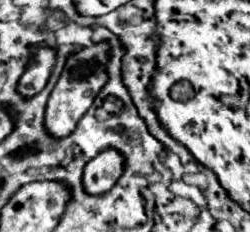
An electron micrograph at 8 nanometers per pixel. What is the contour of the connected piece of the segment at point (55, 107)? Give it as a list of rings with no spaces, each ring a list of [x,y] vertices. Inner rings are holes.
[[[105,42],[91,44],[91,46],[75,52],[73,56],[69,56],[65,70],[63,70],[59,82],[55,84],[55,88],[49,96],[47,108],[45,108],[47,134],[51,134],[55,138],[63,138],[75,130],[79,118],[89,110],[89,106],[93,104],[93,98],[99,94],[99,90],[107,82],[107,72],[105,72],[107,60],[109,60],[109,46]]]

